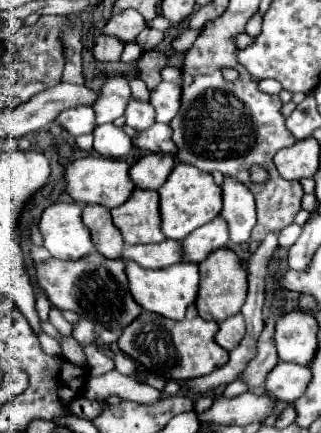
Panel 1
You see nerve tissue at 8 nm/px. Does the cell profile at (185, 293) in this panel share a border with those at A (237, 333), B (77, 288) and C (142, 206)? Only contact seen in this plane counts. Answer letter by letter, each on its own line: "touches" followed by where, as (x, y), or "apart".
A: apart
B: touches (128, 287)
C: apart

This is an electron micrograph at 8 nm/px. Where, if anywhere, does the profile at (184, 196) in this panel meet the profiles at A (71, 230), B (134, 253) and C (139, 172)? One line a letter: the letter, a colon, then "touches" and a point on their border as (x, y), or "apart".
A: apart
B: touches (173, 239)
C: touches (167, 176)

